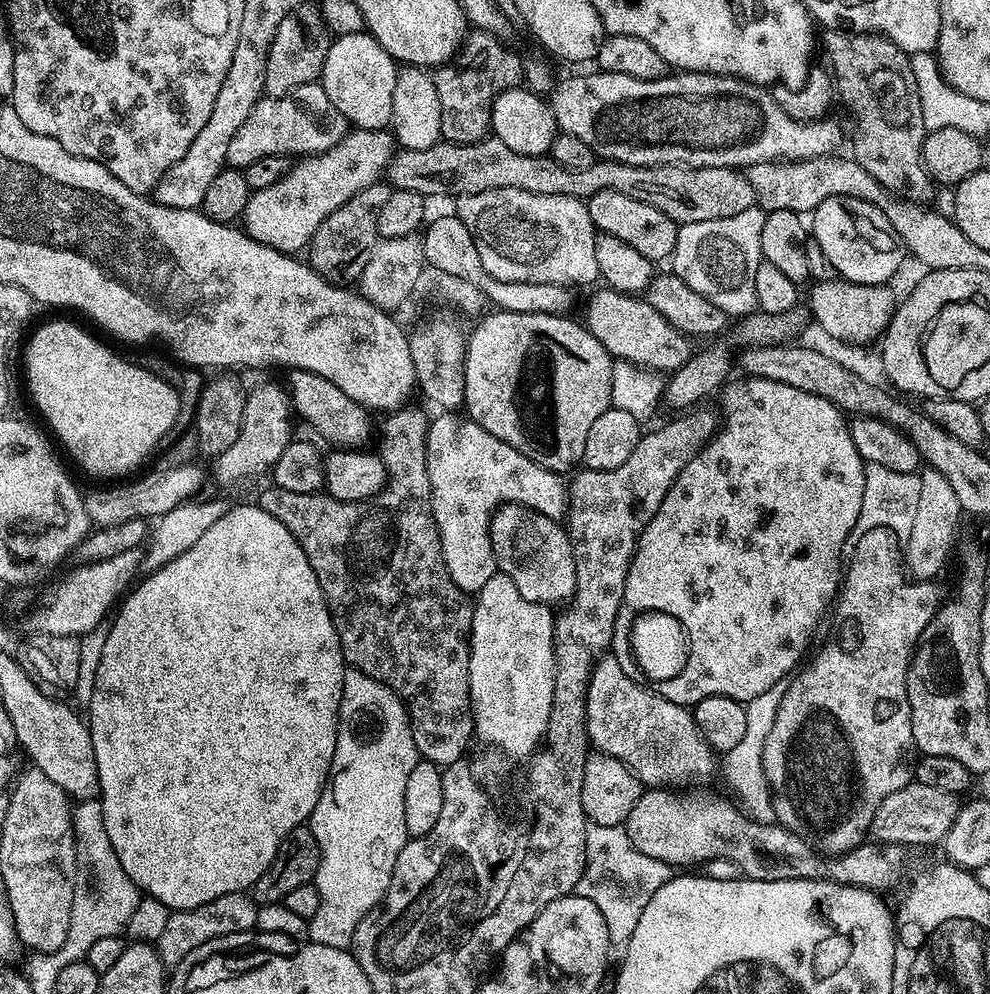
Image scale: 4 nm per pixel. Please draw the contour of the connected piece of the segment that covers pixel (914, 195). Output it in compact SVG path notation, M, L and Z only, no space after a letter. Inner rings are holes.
M828 30L823 33L824 48L832 63L831 75L839 103L844 103L848 116L852 119L851 155L893 196L907 202L927 205L935 201L938 185L924 168L924 137L926 129L922 122L922 102L918 98L918 82L914 82L914 70L909 53L904 52L894 42L884 36L851 30Z

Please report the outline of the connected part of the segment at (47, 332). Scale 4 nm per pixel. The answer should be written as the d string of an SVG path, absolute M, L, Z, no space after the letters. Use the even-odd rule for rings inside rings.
M52 320L49 324L44 324L32 337L29 335L28 349L24 352L24 372L28 375L28 392L32 395L32 400L36 403L38 411L44 415L46 423L52 427L52 432L58 439L64 443L64 448L89 472L92 476L120 476L116 478L124 478L127 472L132 472L151 452L155 453L158 449L158 438L162 438L162 434L166 434L166 430L170 430L170 426L174 426L174 418L178 418L178 410L180 403L178 402L178 394L166 382L162 382L162 378L158 378L154 374L150 374L150 370L146 370L139 362L132 364L128 360L123 360L116 352L111 352L106 345L100 340L95 340L88 332L83 332L76 324L71 324L68 320Z

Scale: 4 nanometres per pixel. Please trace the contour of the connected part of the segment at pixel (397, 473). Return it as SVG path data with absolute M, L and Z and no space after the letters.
M405 406L395 409L389 415L392 417L384 424L385 450L404 453L401 456L394 457L392 461L390 459L387 461L386 476L388 481L377 496L372 497L370 500L359 500L358 502L342 502L341 500L333 500L331 498L323 498L324 500L320 500L322 498L312 498L307 501L309 503L308 508L280 508L275 509L274 514L278 518L278 522L282 522L282 526L286 526L286 530L290 530L290 534L294 534L298 546L302 546L302 550L318 578L318 586L322 586L322 594L328 603L328 609L332 615L332 621L344 651L345 661L351 667L362 670L370 678L382 682L391 692L396 693L404 701L408 710L408 720L412 724L412 733L414 734L417 753L425 760L441 766L447 766L458 762L465 755L464 751L467 750L468 743L474 740L472 695L470 694L470 678L468 677L468 663L470 662L468 650L472 635L472 610L474 604L470 599L469 593L459 588L454 582L454 578L450 578L450 574L446 570L446 562L442 558L440 531L436 525L436 519L432 516L432 487L428 477L428 467L426 466L426 458L420 454L424 451L430 420L427 415L424 417L422 409L412 407Z

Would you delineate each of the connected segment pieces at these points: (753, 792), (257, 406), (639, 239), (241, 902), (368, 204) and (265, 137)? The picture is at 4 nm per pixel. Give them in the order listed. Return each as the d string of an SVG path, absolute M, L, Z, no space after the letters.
M783 683L770 686L766 694L758 694L758 698L747 701L744 704L746 710L746 734L734 746L734 750L723 753L724 780L731 795L738 801L739 807L749 820L759 824L776 823L772 791L766 782L766 776L762 770L762 746L766 742L766 734L770 732L770 726L774 724L774 714L778 712L778 702L782 700L785 685Z
M266 382L253 391L251 389L247 393L242 430L239 431L237 441L215 459L217 474L224 480L236 482L262 472L267 473L293 439L293 414L291 395L282 384L280 386L274 382Z
M598 190L598 194L589 196L588 213L597 233L619 238L626 246L638 250L642 258L653 262L667 261L676 245L677 223L671 220L658 206L649 206L646 202L638 202L638 198L630 198L627 194L618 194L618 190Z
M243 892L222 894L222 898L214 898L214 902L206 902L206 906L194 906L194 910L172 912L169 920L160 928L160 937L154 940L154 947L165 969L175 969L177 964L190 954L202 942L210 942L210 938L225 936L231 932L251 932L256 928L257 903L251 895Z
M384 182L366 186L366 190L358 190L358 194L350 198L350 202L338 206L338 210L334 210L334 214L327 216L322 226L318 226L308 243L306 260L323 280L341 286L347 285L348 279L352 282L359 280L380 236L378 210L382 210L392 191L393 189Z
M320 83L303 84L287 96L261 98L257 102L230 141L227 167L243 170L250 166L250 162L258 162L258 158L267 156L303 158L325 152L338 143L349 128L338 106L326 98L326 90Z

